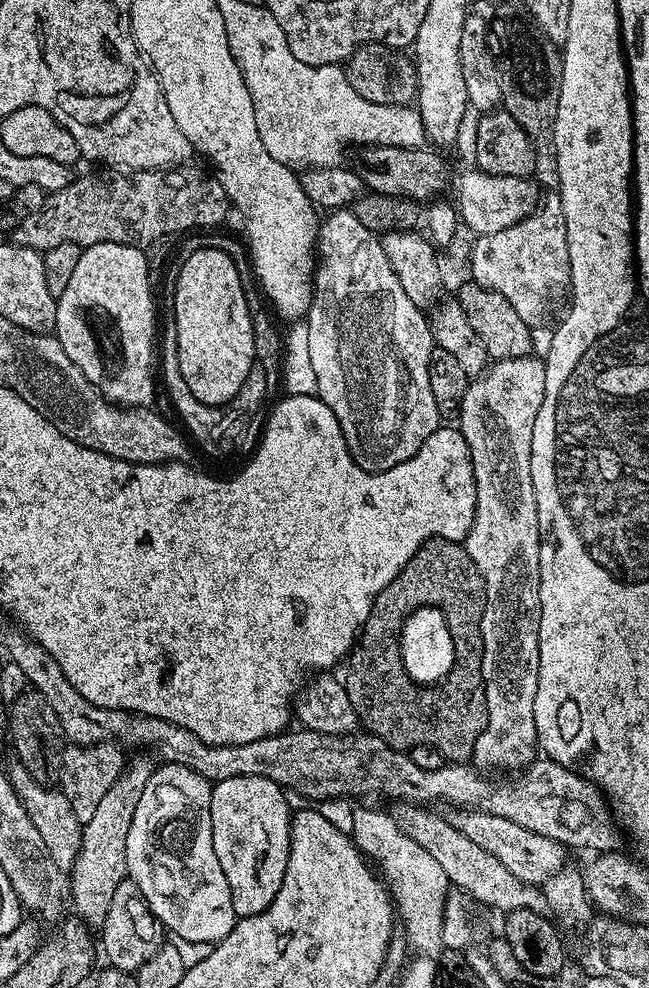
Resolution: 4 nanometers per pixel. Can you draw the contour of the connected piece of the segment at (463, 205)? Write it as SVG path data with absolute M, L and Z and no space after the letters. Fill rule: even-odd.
M469 167L469 172L460 176L460 185L456 188L458 216L470 231L477 237L498 234L498 230L506 230L506 226L514 226L536 211L542 200L542 191L535 184L535 179L523 176L492 176L479 168Z

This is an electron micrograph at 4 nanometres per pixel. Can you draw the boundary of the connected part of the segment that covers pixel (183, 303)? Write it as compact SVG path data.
M223 247L200 248L184 260L180 273L176 276L176 293L172 296L172 316L176 319L176 349L178 367L190 394L198 398L200 404L229 404L242 390L246 374L254 370L256 351L254 350L254 330L252 329L252 311L248 308L248 299L244 293L245 277L240 277L241 269L225 254Z

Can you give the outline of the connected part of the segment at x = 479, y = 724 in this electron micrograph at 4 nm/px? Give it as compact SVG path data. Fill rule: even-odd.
M433 538L427 540L400 568L399 574L378 594L370 614L366 618L360 635L347 657L348 673L342 676L350 706L358 714L365 733L382 738L392 748L411 750L416 747L430 747L448 762L468 762L472 760L474 742L488 721L488 707L484 705L484 685L482 684L482 614L486 606L486 586L474 558L464 549L463 543L455 540ZM419 608L437 608L446 618L448 629L454 642L456 661L447 676L439 684L427 686L416 684L408 677L408 671L400 657L400 629L408 615Z

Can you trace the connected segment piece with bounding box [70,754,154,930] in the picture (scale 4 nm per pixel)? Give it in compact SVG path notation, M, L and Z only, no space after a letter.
M136 754L129 759L120 772L119 778L106 790L102 802L98 802L94 810L94 818L83 821L81 848L76 854L76 861L70 871L70 895L72 908L77 917L88 925L89 929L103 929L106 922L106 910L110 910L110 898L114 898L114 890L127 877L126 866L126 834L130 834L130 822L134 822L134 810L138 810L138 801L142 798L142 790L146 782L150 782L150 774L154 771L154 763L148 754Z

